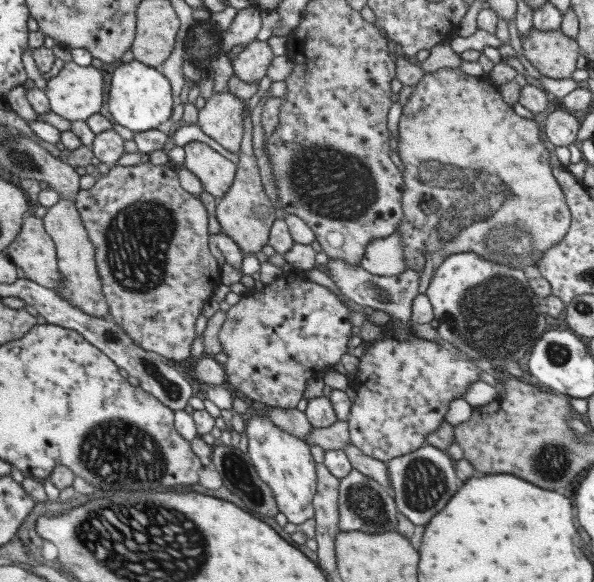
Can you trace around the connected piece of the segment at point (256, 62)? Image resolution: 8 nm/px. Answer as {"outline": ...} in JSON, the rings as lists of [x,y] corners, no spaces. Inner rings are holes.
{"outline":[[[254,40],[243,47],[243,51],[230,62],[233,75],[245,83],[257,83],[265,76],[273,57],[265,41]]]}

